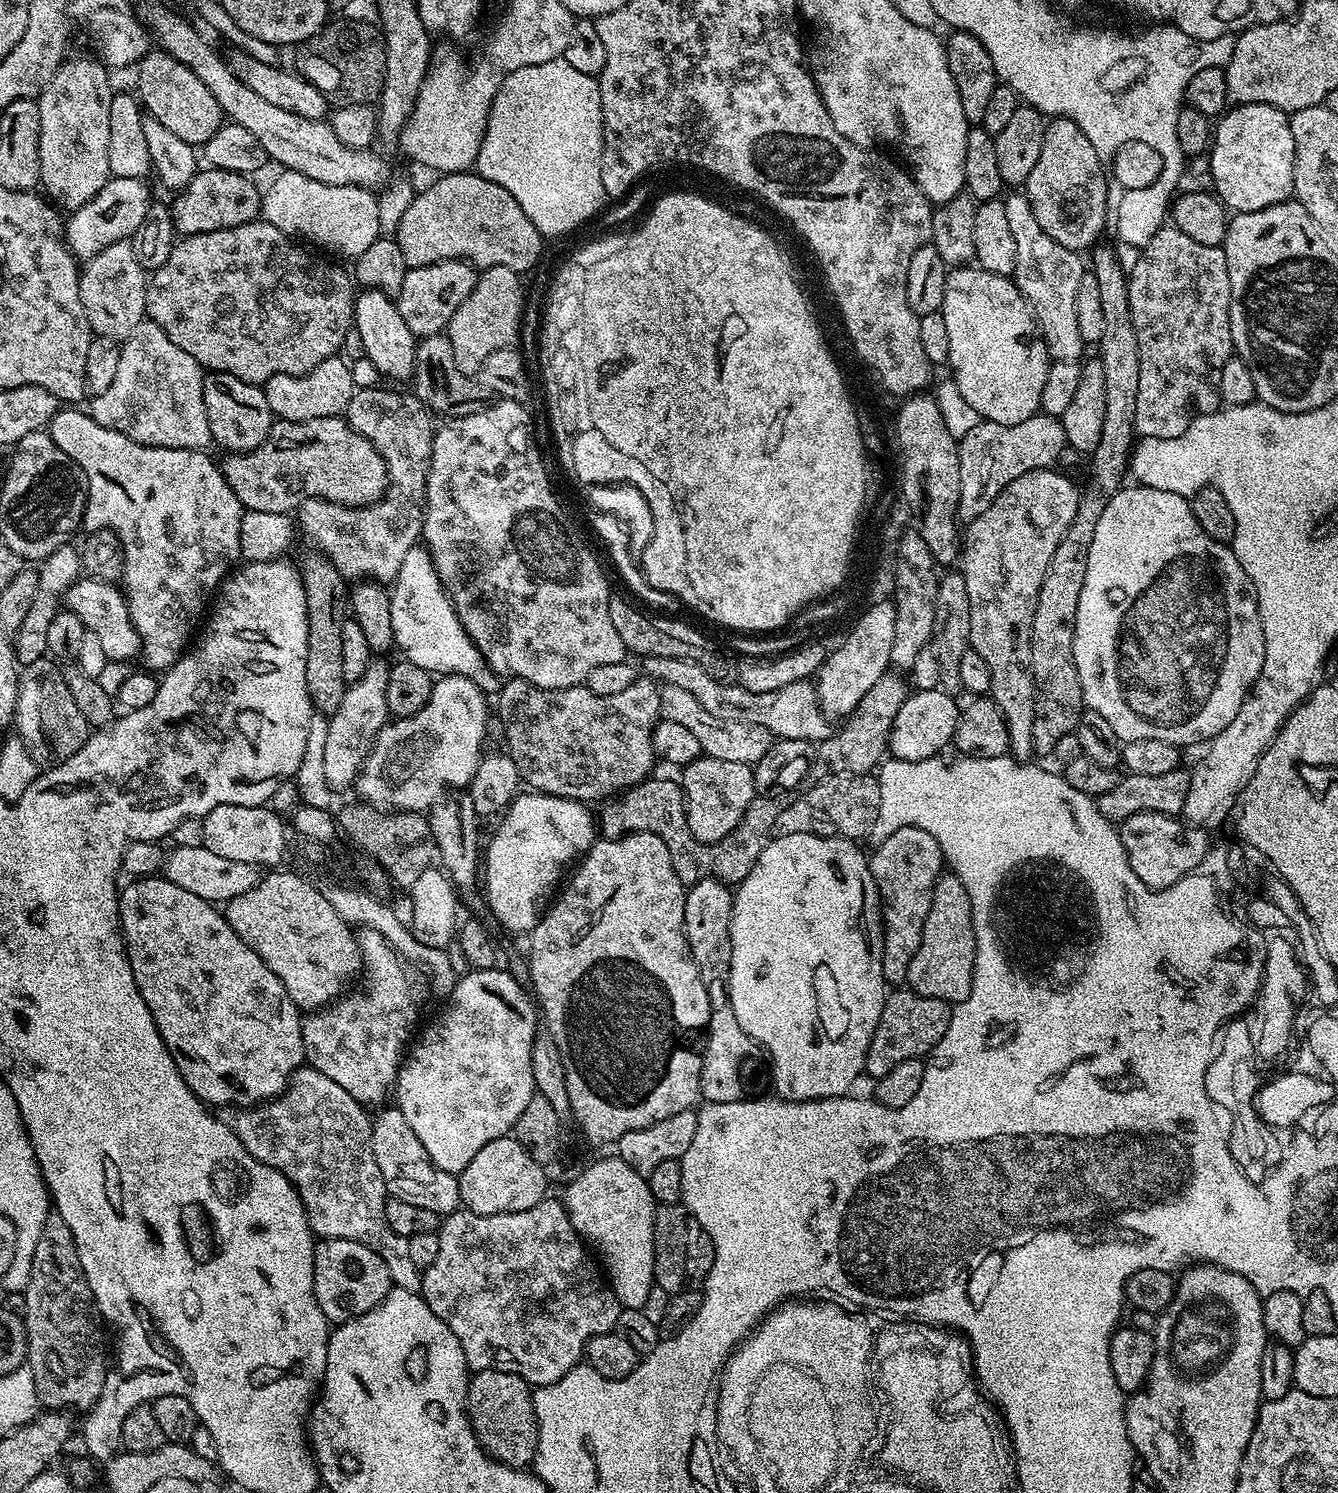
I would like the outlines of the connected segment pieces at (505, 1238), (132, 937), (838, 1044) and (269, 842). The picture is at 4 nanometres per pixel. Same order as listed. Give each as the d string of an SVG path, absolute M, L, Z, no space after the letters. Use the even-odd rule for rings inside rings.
M545 1198L534 1206L530 1206L530 1210L511 1212L510 1214L483 1216L467 1210L449 1212L447 1216L443 1217L438 1235L440 1238L438 1254L432 1265L423 1269L419 1293L430 1306L430 1310L434 1310L434 1314L438 1314L438 1318L442 1318L442 1322L446 1322L446 1326L450 1326L450 1330L454 1330L454 1338L458 1338L468 1367L473 1373L493 1368L510 1374L518 1374L529 1386L553 1384L563 1378L571 1368L575 1368L577 1364L581 1363L584 1347L586 1342L590 1342L590 1338L611 1332L620 1323L622 1311L620 1303L616 1301L616 1296L612 1292L607 1279L602 1275L597 1261L590 1255L585 1241L574 1230L574 1226L568 1217L568 1211L565 1210L559 1199Z
M155 875L133 879L125 888L123 885L119 898L120 930L124 933L124 949L128 952L134 982L138 986L140 996L146 1002L146 1006L158 1026L160 1037L170 1050L186 1086L190 1086L193 1094L208 1106L236 1104L237 1109L250 1108L264 1103L265 1100L275 1100L277 1096L281 1096L287 1089L289 1080L296 1073L296 1069L305 1063L306 1057L300 1029L302 1016L296 1003L286 994L280 979L269 970L266 962L262 962L262 958L258 958L258 954L249 944L242 942L242 938L238 938L238 934L228 925L227 918L217 905L209 904L207 900L198 898L198 894L190 894L190 890L182 890L182 886L174 886L174 882L170 882L167 878Z
M816 832L780 834L769 839L758 862L754 862L754 870L750 870L750 874L746 874L746 878L735 889L732 902L732 959L728 970L728 1001L738 1018L738 1026L742 1026L742 1030L746 1030L746 1034L757 1045L763 1048L764 1044L772 1059L772 1080L780 1091L777 1093L786 1100L825 1100L831 1096L843 1096L851 1089L848 1087L864 1072L864 1059L878 1026L886 995L882 974L882 905L872 877L869 857L863 856L856 849L857 845L845 837L820 835Z
M220 804L202 818L204 822L204 847L222 854L222 858L234 858L234 862L246 862L257 866L276 866L284 856L288 836L279 815L268 806L238 806Z

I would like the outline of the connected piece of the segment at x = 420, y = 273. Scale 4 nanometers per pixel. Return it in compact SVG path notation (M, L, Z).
M444 260L440 264L424 264L421 268L408 269L406 278L402 278L402 290L395 296L394 303L398 314L402 314L402 322L406 322L413 336L438 336L447 329L474 283L472 271L473 265L463 260Z

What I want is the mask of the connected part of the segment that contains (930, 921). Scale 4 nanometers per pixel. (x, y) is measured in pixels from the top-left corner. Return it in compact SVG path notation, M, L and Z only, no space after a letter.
M955 874L941 875L934 890L934 898L930 902L930 914L926 914L926 926L922 926L922 942L918 942L918 950L914 954L914 958L910 958L907 987L926 998L946 1000L955 1006L970 994L975 969L976 931L972 925L970 894L966 894L966 886L962 886L962 882Z

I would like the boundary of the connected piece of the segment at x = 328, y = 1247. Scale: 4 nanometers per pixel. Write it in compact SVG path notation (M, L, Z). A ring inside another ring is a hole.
M346 1238L321 1239L315 1250L314 1295L322 1314L330 1322L353 1320L374 1310L394 1286L386 1262L382 1262L370 1246L362 1246L362 1242L350 1242Z

